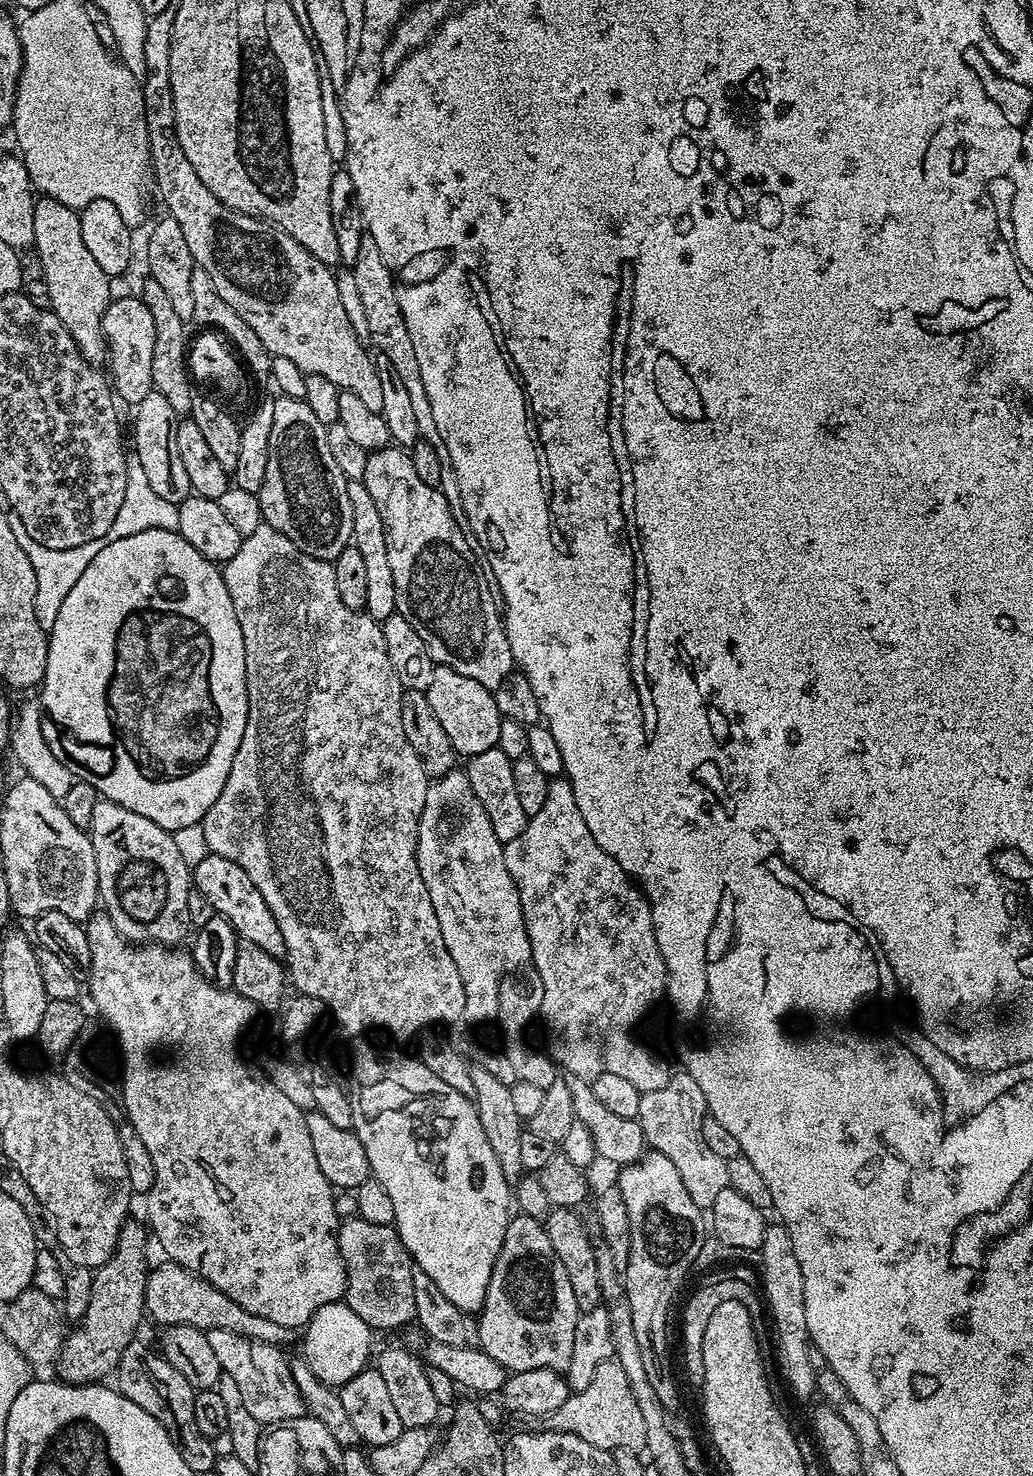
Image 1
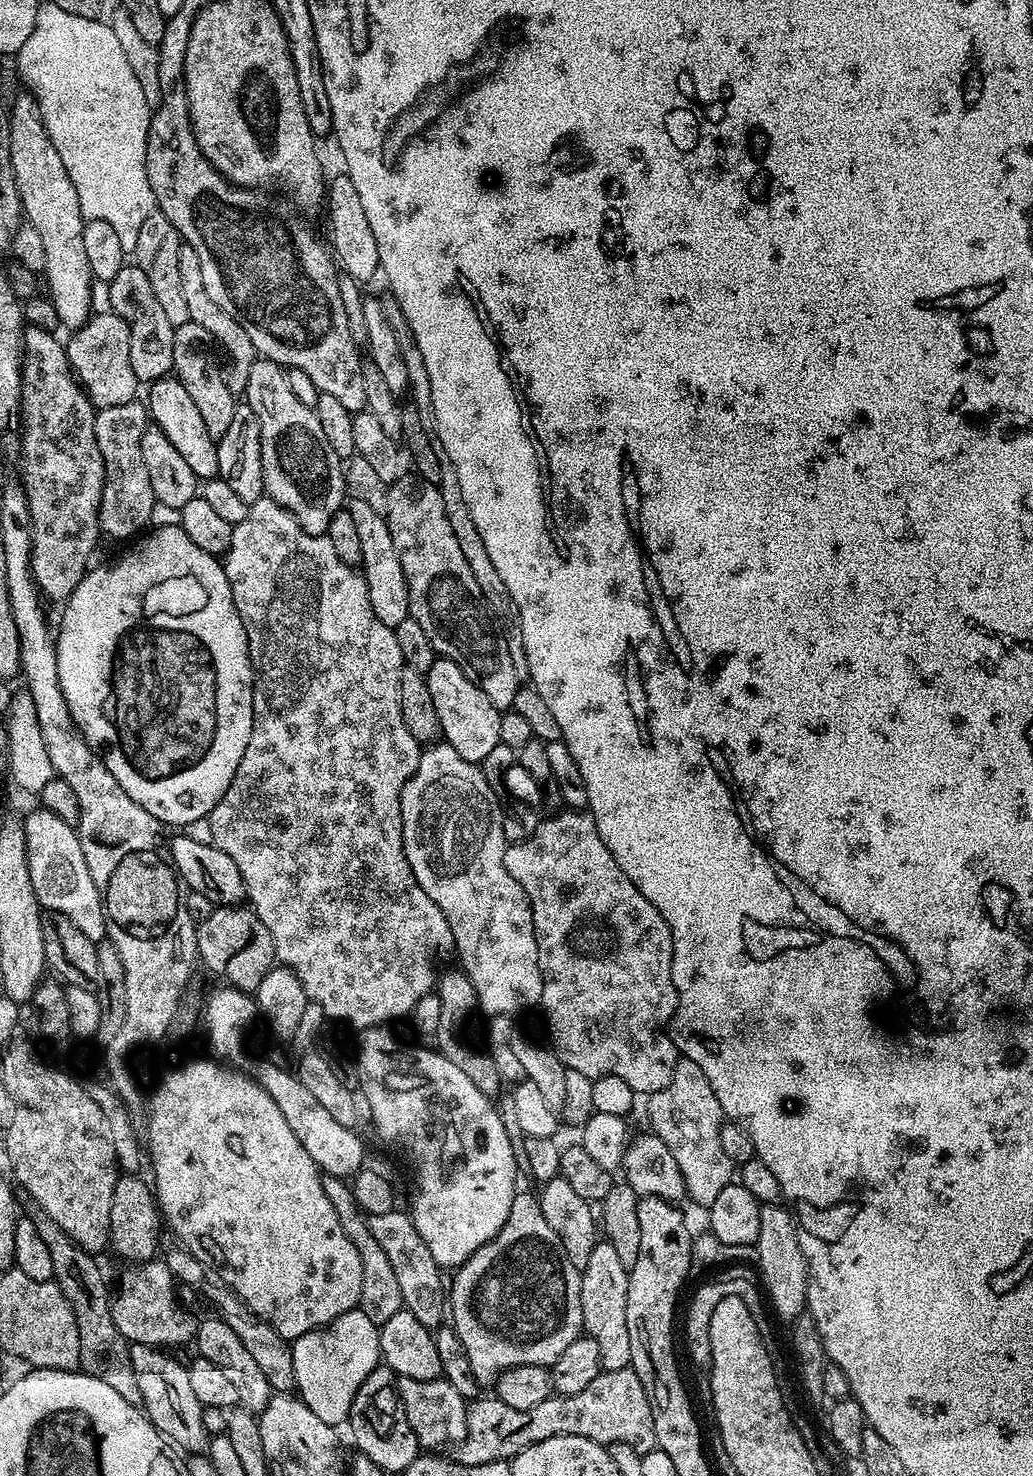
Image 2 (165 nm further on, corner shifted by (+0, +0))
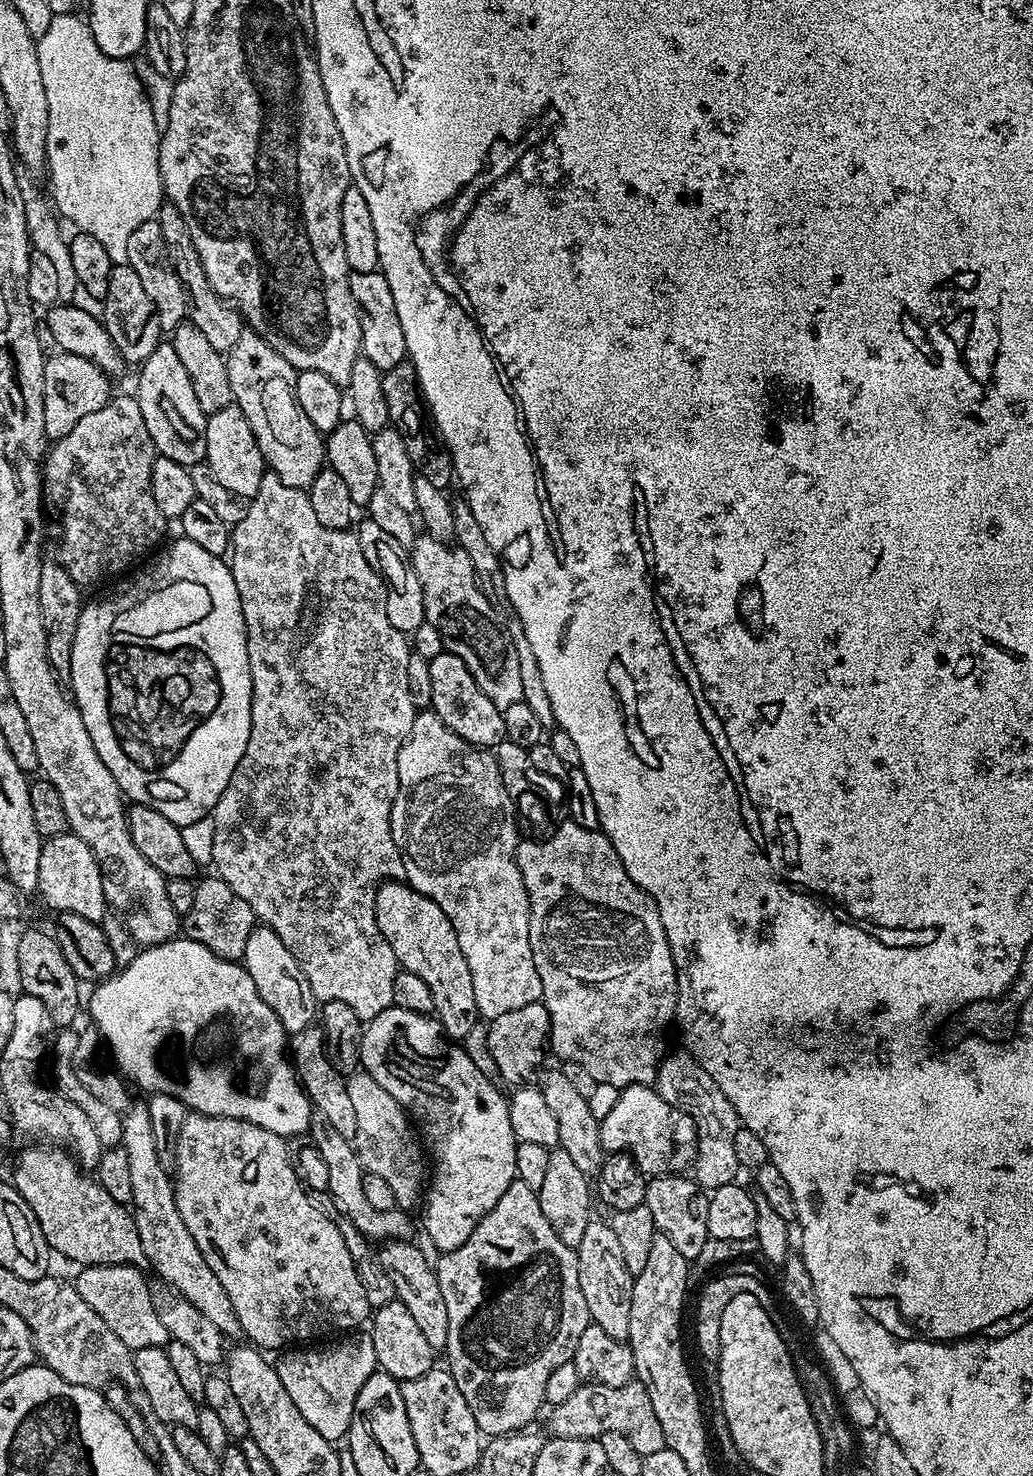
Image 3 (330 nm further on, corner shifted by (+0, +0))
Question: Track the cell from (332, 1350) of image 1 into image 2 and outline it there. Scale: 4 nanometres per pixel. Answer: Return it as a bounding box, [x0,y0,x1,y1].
[290,1310,381,1425]

